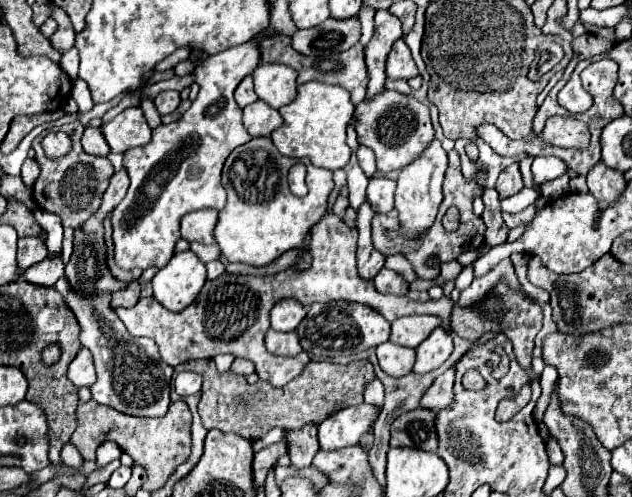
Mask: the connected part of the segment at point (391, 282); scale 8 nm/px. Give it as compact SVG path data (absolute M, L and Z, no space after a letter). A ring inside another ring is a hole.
M383 267L375 275L373 283L379 293L393 293L393 295L407 295L409 293L409 283L403 279L403 275L399 275L397 271L387 269L387 267Z

